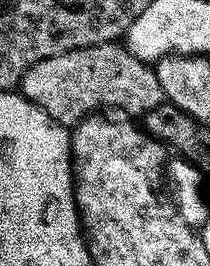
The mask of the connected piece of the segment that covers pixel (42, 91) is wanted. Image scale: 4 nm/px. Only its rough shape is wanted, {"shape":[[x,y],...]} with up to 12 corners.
{"shape":[[121,42],[32,65],[20,93],[77,125],[102,107],[164,102],[153,66]]}

